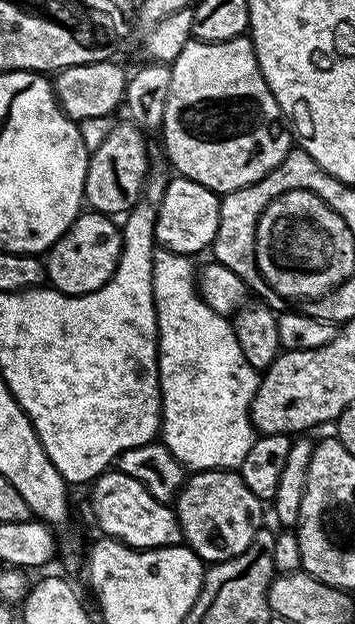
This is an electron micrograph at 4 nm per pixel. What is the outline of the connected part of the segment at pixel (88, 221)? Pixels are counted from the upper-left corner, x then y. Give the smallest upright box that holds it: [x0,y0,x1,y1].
[45,211,123,296]

